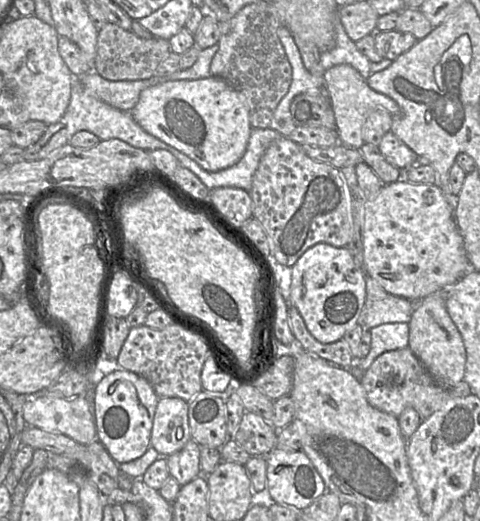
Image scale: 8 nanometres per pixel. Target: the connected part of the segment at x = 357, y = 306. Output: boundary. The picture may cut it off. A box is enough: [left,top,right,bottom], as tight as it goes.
[289,243,366,344]

